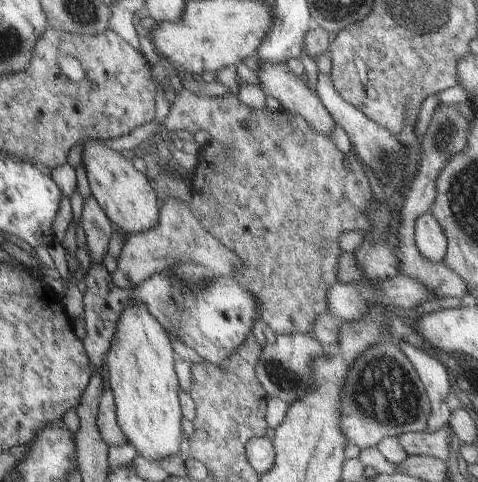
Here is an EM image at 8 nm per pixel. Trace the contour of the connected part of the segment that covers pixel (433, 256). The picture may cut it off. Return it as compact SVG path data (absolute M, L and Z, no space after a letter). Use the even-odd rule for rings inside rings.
M427 211L418 216L414 222L414 241L428 261L443 262L447 250L447 239L443 230L439 230L439 225L435 222L435 217Z

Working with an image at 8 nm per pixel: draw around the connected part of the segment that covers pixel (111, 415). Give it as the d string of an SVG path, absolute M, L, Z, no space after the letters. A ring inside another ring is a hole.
M106 386L101 393L96 412L96 429L108 447L127 444L125 435L120 431L117 424L115 409L112 392Z

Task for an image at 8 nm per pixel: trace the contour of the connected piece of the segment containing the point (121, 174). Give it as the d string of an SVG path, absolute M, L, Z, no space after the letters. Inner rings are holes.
M89 139L82 145L81 164L86 176L91 196L97 201L106 217L121 230L131 233L145 233L159 220L159 204L155 202L155 192L147 184L143 173L139 174L123 156L111 150L100 139Z

